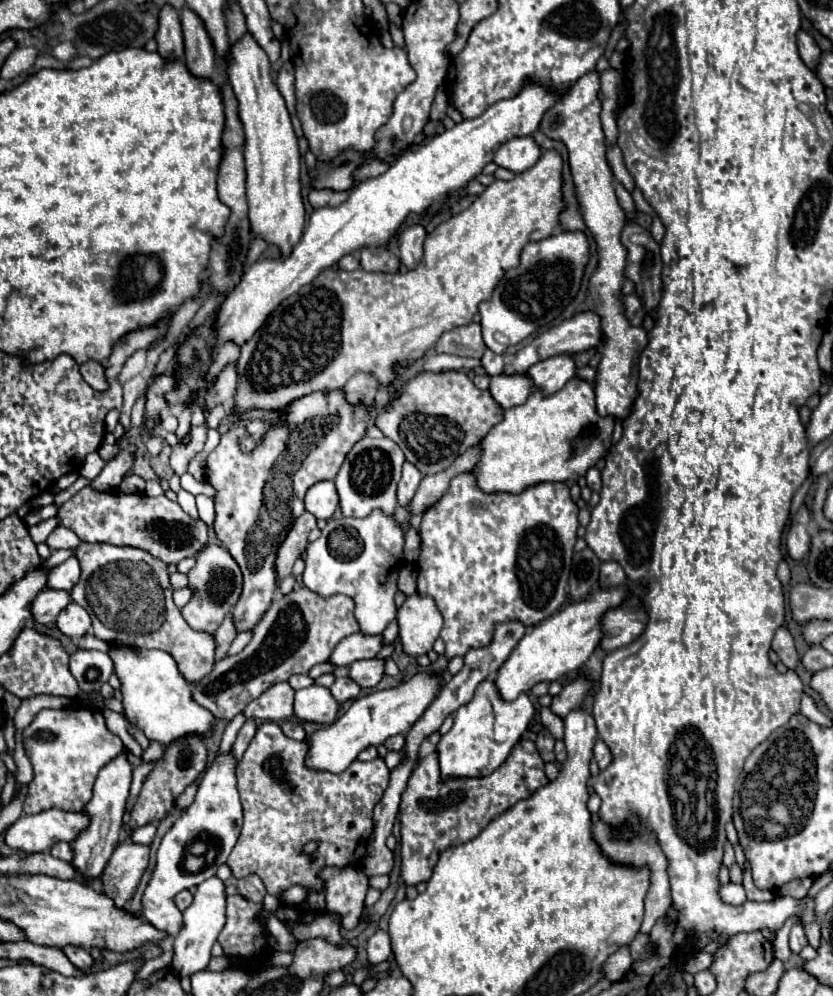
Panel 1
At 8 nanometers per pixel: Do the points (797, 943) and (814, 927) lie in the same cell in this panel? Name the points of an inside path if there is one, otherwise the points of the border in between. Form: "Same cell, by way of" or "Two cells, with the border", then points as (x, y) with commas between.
Two cells, with the border (804, 925), (808, 945)

